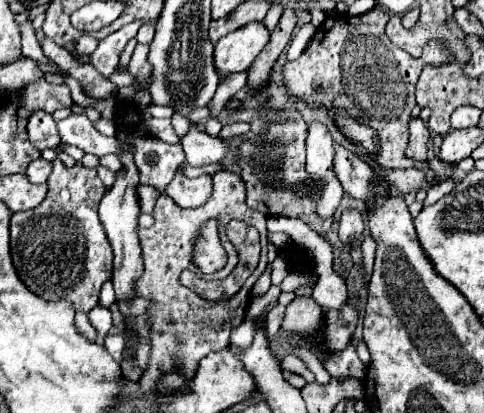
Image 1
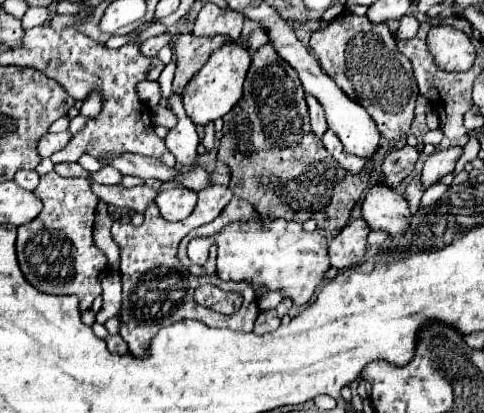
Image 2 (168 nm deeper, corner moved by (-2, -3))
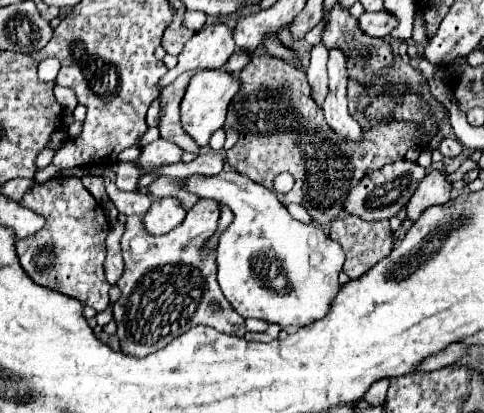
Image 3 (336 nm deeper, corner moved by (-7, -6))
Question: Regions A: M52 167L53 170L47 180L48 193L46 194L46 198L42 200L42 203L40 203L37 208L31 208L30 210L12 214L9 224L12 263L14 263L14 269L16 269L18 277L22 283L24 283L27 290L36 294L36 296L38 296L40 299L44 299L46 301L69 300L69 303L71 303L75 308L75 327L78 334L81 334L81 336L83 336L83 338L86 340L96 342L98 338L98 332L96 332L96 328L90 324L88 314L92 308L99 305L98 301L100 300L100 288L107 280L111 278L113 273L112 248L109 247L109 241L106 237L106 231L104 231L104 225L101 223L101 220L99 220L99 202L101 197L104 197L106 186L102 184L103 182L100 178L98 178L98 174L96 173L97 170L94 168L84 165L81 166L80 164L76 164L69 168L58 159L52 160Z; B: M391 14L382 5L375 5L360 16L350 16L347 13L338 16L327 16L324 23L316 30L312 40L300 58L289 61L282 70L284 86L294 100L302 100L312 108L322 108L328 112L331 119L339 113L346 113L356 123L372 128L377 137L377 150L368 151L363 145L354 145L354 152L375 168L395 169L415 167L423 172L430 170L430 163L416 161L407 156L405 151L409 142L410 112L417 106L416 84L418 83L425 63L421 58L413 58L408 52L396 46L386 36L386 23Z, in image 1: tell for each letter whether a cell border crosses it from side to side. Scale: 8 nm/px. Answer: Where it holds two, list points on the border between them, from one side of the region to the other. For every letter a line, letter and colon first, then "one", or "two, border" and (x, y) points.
A: one
B: one

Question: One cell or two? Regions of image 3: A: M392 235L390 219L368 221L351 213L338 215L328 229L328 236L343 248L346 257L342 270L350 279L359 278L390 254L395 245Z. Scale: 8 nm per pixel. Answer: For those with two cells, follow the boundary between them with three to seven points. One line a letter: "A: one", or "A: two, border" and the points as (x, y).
A: one

